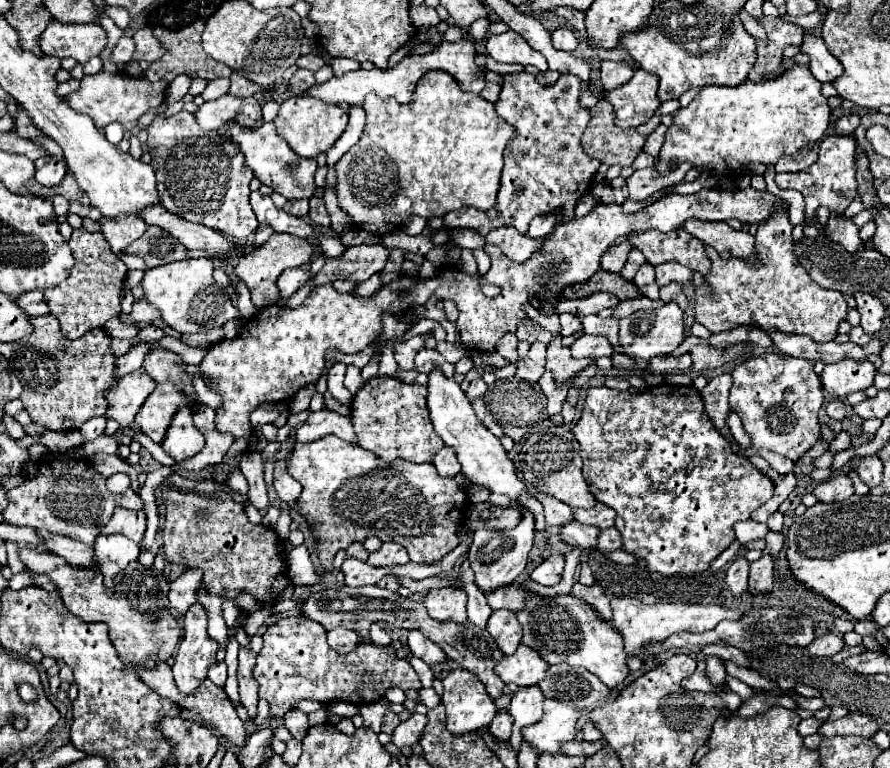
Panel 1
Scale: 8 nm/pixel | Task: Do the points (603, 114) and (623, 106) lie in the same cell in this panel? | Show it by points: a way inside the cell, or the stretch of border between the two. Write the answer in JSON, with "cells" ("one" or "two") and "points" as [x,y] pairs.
{"cells":"two","points":[[603,97],[614,108],[614,123],[624,129],[638,128],[640,125],[647,123],[656,114]]}

